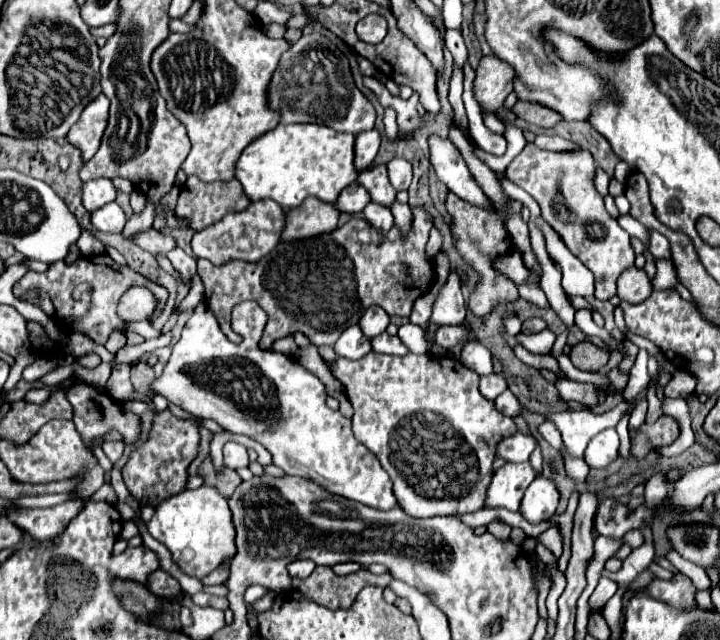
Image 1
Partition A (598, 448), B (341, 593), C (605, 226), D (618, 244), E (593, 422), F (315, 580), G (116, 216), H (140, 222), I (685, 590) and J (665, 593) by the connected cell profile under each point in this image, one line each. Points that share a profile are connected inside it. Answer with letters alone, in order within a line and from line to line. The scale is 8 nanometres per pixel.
A
B F
C D
E
G
H
I J

